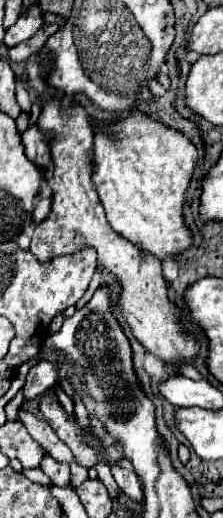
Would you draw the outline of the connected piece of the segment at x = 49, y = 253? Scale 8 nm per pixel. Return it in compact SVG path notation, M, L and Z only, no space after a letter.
M38 53L30 57L24 77L26 77L26 83L32 89L36 89L38 95L42 97L42 113L38 117L38 127L46 131L54 131L54 139L50 145L52 177L48 179L48 185L54 191L52 211L40 225L36 225L30 251L36 255L38 261L46 263L60 253L74 253L86 245L94 247L98 251L98 265L116 273L116 277L124 285L124 291L120 295L120 305L124 307L124 315L134 331L134 337L144 345L148 353L152 353L162 363L174 365L174 367L190 365L200 353L200 341L188 333L188 329L180 319L182 309L176 307L166 295L168 287L162 273L162 263L150 255L144 261L138 247L126 241L126 237L114 231L106 221L102 201L92 183L94 133L90 129L84 109L70 107L68 117L66 119L62 117L62 103L44 89L46 83L42 77L42 67L38 63Z

